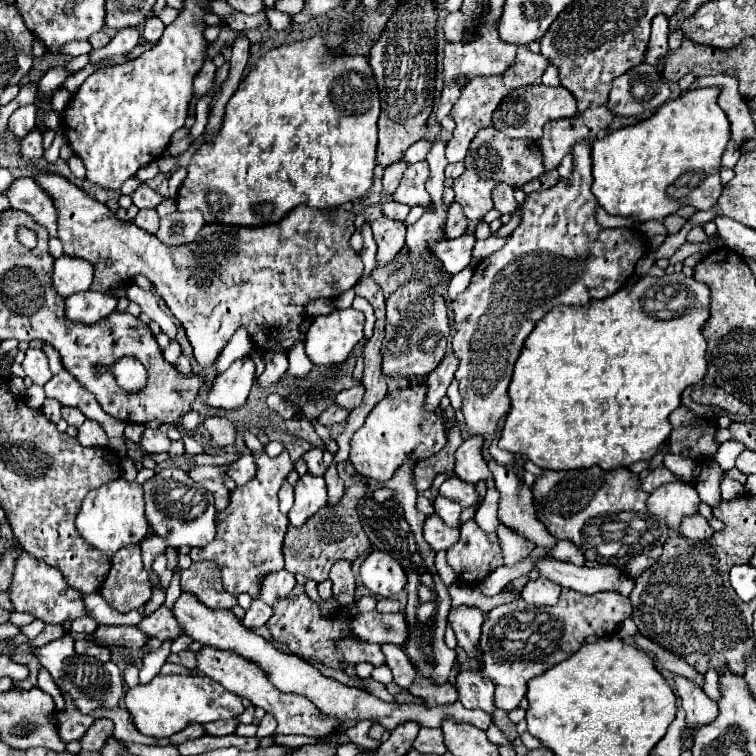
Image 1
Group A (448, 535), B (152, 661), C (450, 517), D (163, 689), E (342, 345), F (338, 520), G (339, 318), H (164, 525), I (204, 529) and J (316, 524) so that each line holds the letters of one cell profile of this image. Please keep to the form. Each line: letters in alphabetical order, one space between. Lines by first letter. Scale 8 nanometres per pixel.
A
B
C
D
E G
F J
H I

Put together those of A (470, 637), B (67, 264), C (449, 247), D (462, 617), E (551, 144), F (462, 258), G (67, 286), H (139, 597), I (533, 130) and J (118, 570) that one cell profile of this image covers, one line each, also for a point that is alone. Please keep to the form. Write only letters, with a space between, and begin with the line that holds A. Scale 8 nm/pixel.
A D
B G
C F
E
H J
I

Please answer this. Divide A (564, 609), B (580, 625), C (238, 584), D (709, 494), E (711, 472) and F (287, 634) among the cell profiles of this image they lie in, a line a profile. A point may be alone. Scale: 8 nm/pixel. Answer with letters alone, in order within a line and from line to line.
A B
C
D E
F

